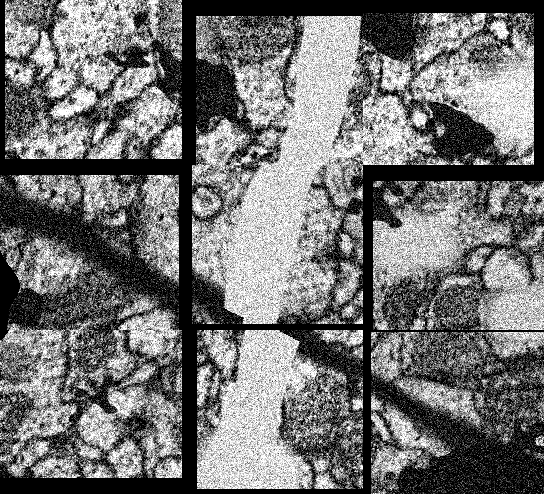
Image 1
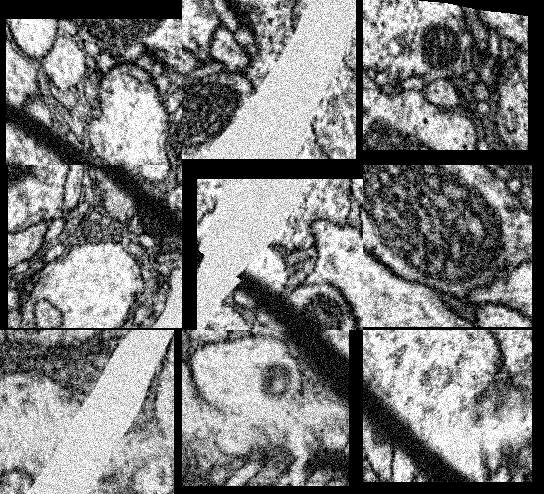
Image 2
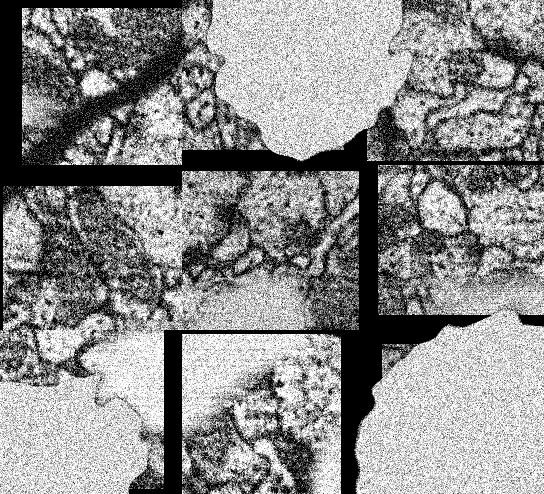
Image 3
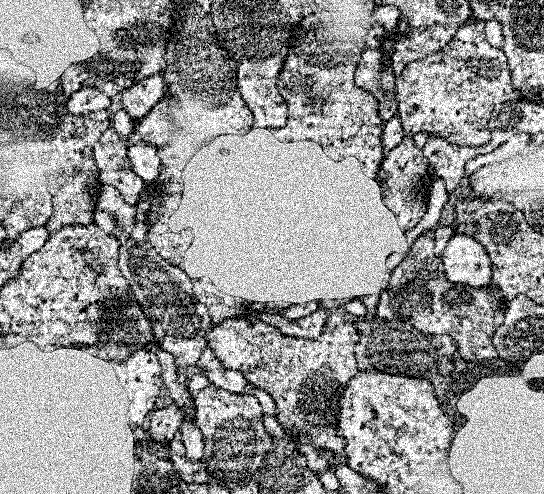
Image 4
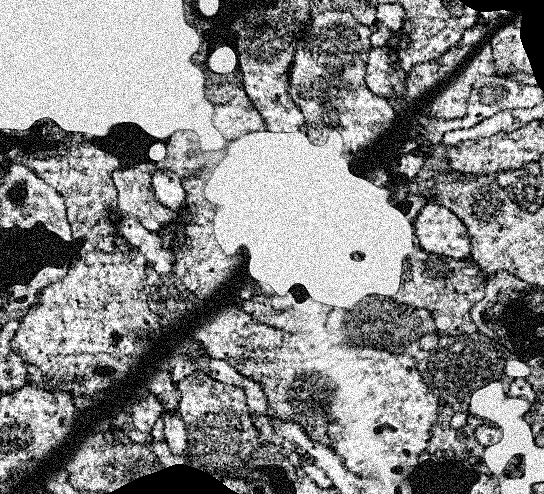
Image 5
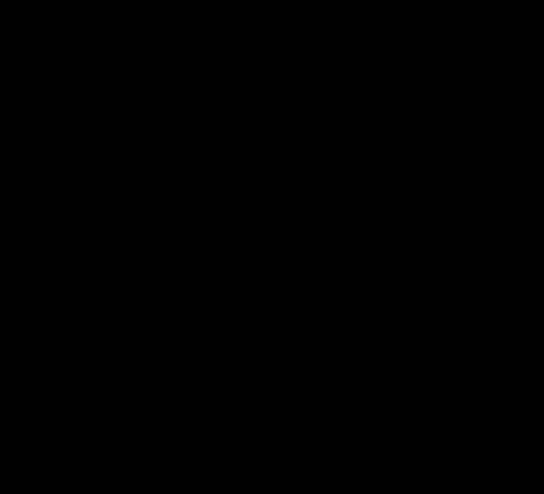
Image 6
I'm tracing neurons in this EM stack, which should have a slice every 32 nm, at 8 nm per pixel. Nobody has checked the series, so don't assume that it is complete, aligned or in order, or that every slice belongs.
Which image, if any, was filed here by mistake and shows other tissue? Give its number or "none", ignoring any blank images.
2

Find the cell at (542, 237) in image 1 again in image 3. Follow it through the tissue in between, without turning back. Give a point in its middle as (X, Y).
(501, 215)

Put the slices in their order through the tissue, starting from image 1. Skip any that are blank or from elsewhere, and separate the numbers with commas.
1, 5, 4, 3

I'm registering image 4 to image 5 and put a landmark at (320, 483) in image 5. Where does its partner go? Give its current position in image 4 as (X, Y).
(326, 483)

